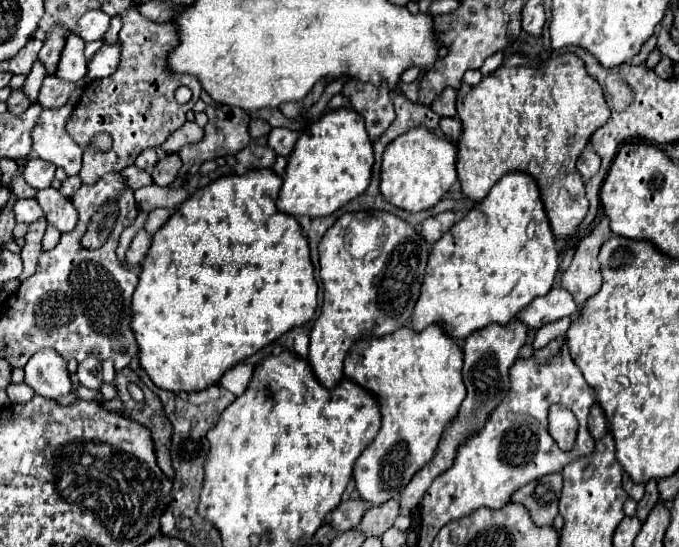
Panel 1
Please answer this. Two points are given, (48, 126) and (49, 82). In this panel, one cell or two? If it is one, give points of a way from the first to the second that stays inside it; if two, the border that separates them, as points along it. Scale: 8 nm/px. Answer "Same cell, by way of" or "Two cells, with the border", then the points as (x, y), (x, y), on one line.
Two cells, with the border (43, 109), (56, 109), (64, 106), (68, 98), (71, 97), (71, 93), (79, 87), (80, 83)

